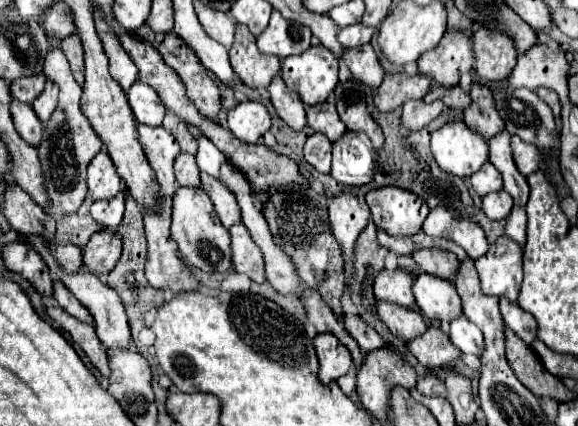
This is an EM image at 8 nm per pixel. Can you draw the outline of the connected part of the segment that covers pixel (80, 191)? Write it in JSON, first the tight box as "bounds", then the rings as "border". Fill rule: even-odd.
{"bounds":[38,47,102,215],"border":[[[54,47],[48,51],[44,59],[44,75],[58,83],[60,103],[54,111],[54,117],[50,117],[48,125],[44,127],[42,143],[38,145],[38,157],[42,161],[42,171],[46,173],[46,185],[50,185],[50,201],[54,201],[56,213],[68,215],[74,213],[86,197],[86,165],[100,151],[102,141],[80,109],[82,87],[74,81],[62,49]]]}

